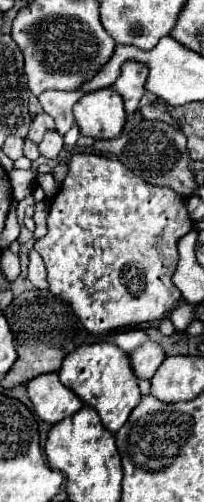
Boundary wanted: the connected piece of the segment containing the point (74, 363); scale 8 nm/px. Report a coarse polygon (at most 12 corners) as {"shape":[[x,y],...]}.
{"shape":[[107,341],[63,359],[59,381],[113,435],[141,397],[127,355]]}

